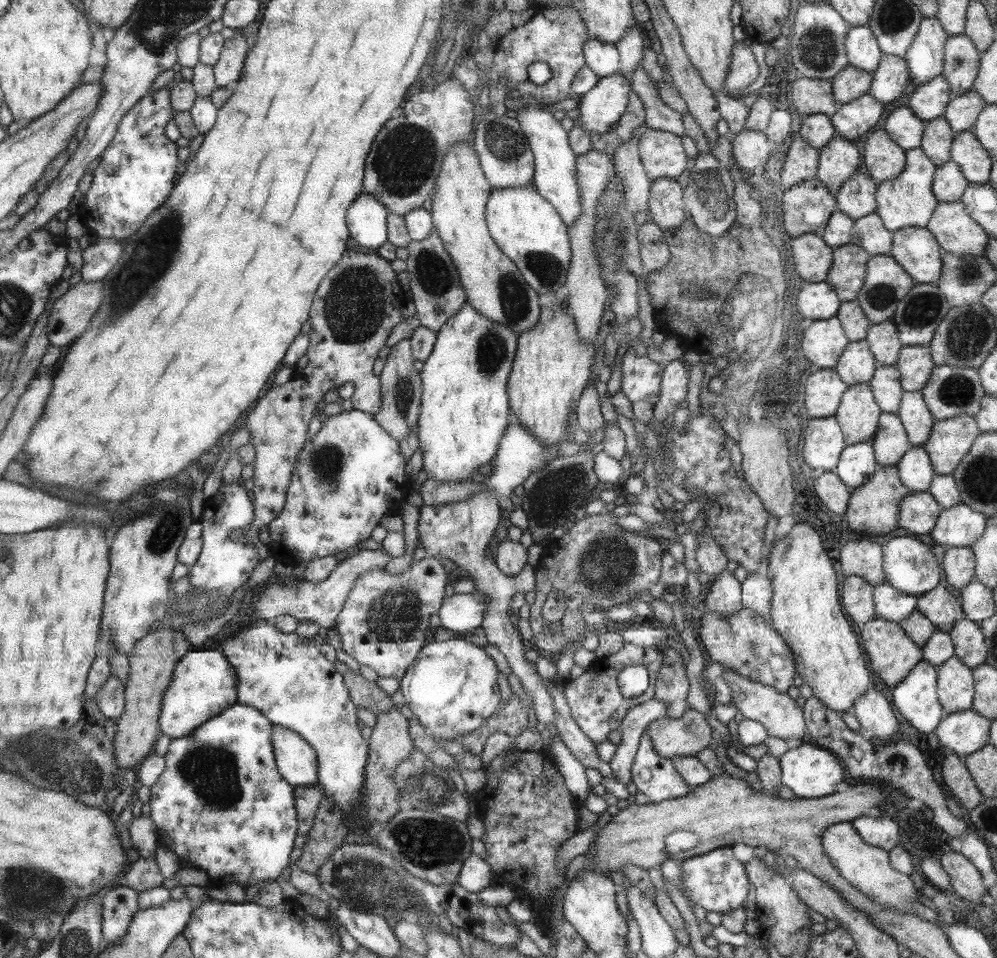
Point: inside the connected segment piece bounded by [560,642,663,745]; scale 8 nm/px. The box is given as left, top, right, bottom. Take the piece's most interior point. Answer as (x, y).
(597, 706)

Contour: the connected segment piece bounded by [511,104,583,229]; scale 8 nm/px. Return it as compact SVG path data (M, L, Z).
M526 104L514 111L511 115L515 117L527 132L528 140L536 155L536 174L534 176L534 186L544 198L551 201L563 217L568 229L572 226L582 209L582 196L578 183L578 162L574 156L574 149L568 144L568 134L562 128L562 124L552 116L552 112L536 106L536 104Z

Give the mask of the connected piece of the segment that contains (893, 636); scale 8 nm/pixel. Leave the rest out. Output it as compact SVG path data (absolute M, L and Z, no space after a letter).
M877 617L861 626L860 636L862 636L864 652L867 652L871 660L873 672L880 676L888 686L895 687L903 682L922 660L922 650L908 638L899 623Z

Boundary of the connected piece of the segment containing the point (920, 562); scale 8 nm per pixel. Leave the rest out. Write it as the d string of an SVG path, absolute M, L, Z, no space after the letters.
M898 536L888 542L884 542L884 572L887 573L888 583L899 589L900 592L908 593L912 596L926 595L935 589L940 582L940 572L942 568L936 562L936 556L932 550L924 544L920 544L914 538Z

